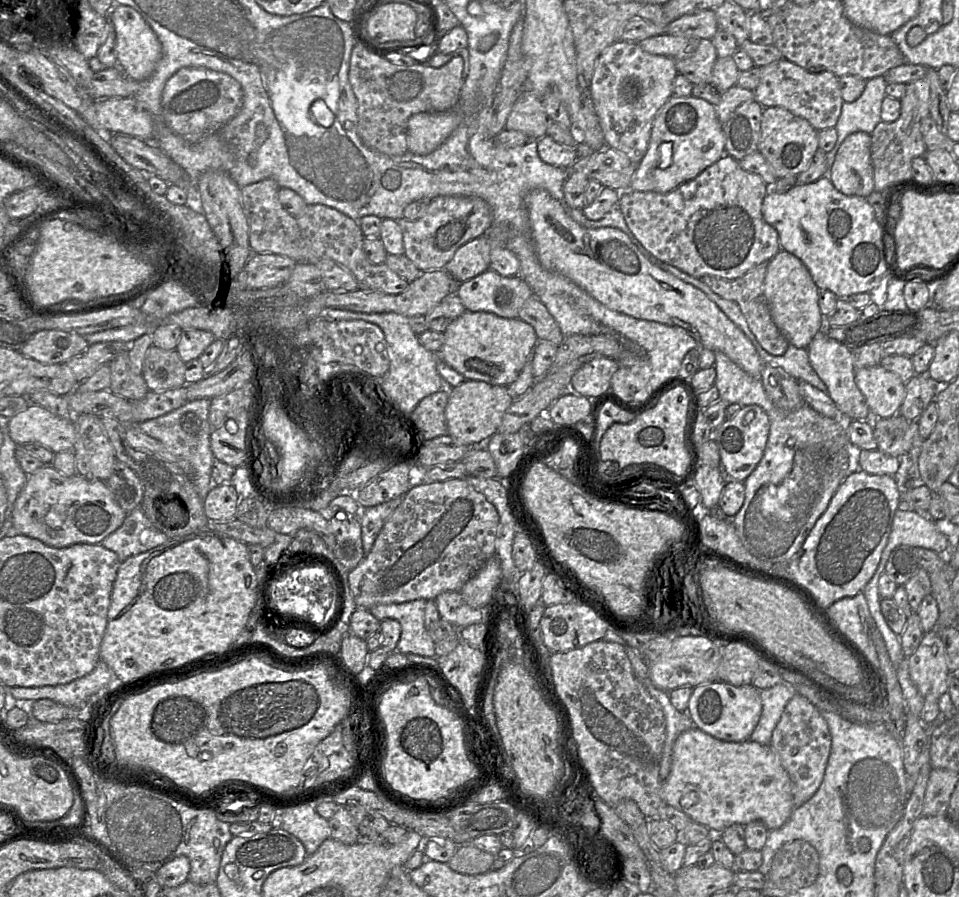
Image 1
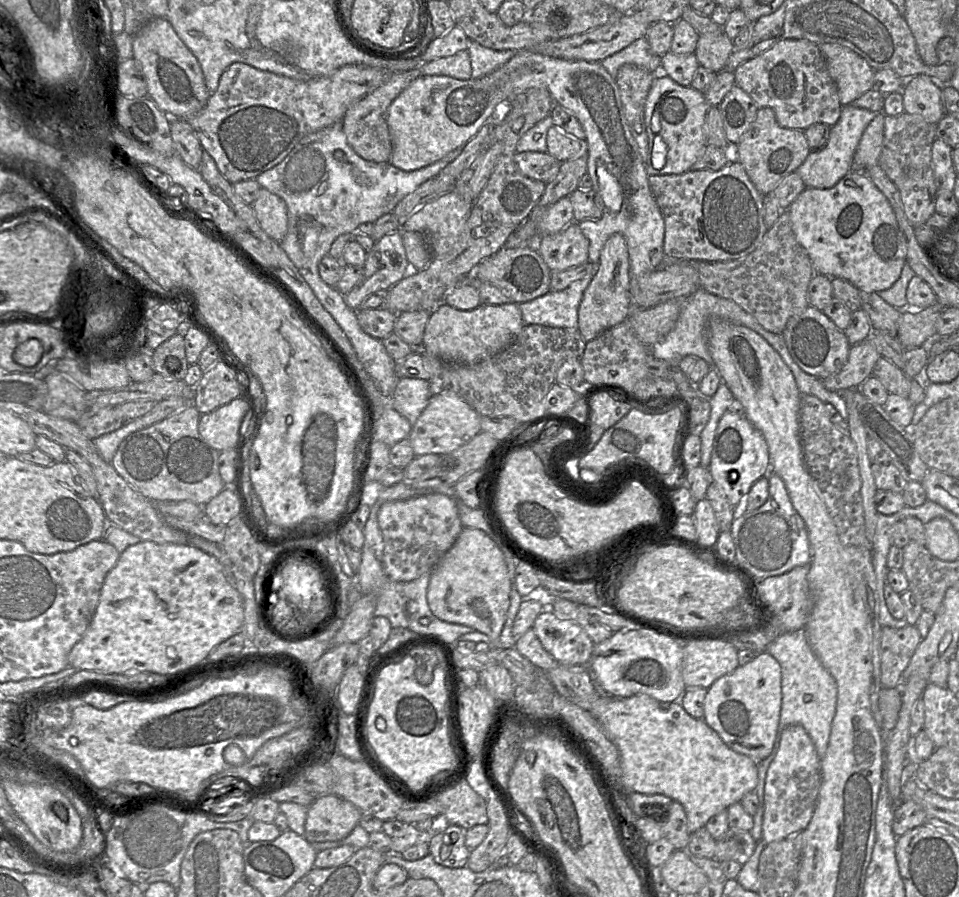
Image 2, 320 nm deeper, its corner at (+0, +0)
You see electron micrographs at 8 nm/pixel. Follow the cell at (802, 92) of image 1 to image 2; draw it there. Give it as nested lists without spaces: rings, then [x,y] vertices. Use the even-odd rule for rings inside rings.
[[[781,40],[739,65],[733,74],[736,85],[752,98],[758,109],[773,109],[783,128],[804,131],[815,123],[832,127],[840,118],[843,106],[835,82],[818,45],[808,40]]]

